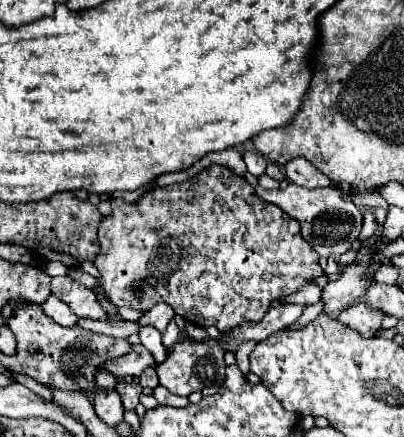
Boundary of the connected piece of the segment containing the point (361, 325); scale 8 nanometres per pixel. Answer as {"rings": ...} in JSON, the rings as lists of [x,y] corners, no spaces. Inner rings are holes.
{"rings":[[[357,300],[349,308],[341,310],[337,320],[341,320],[341,324],[357,330],[363,338],[373,338],[381,330],[383,312],[369,308],[363,300]]]}

